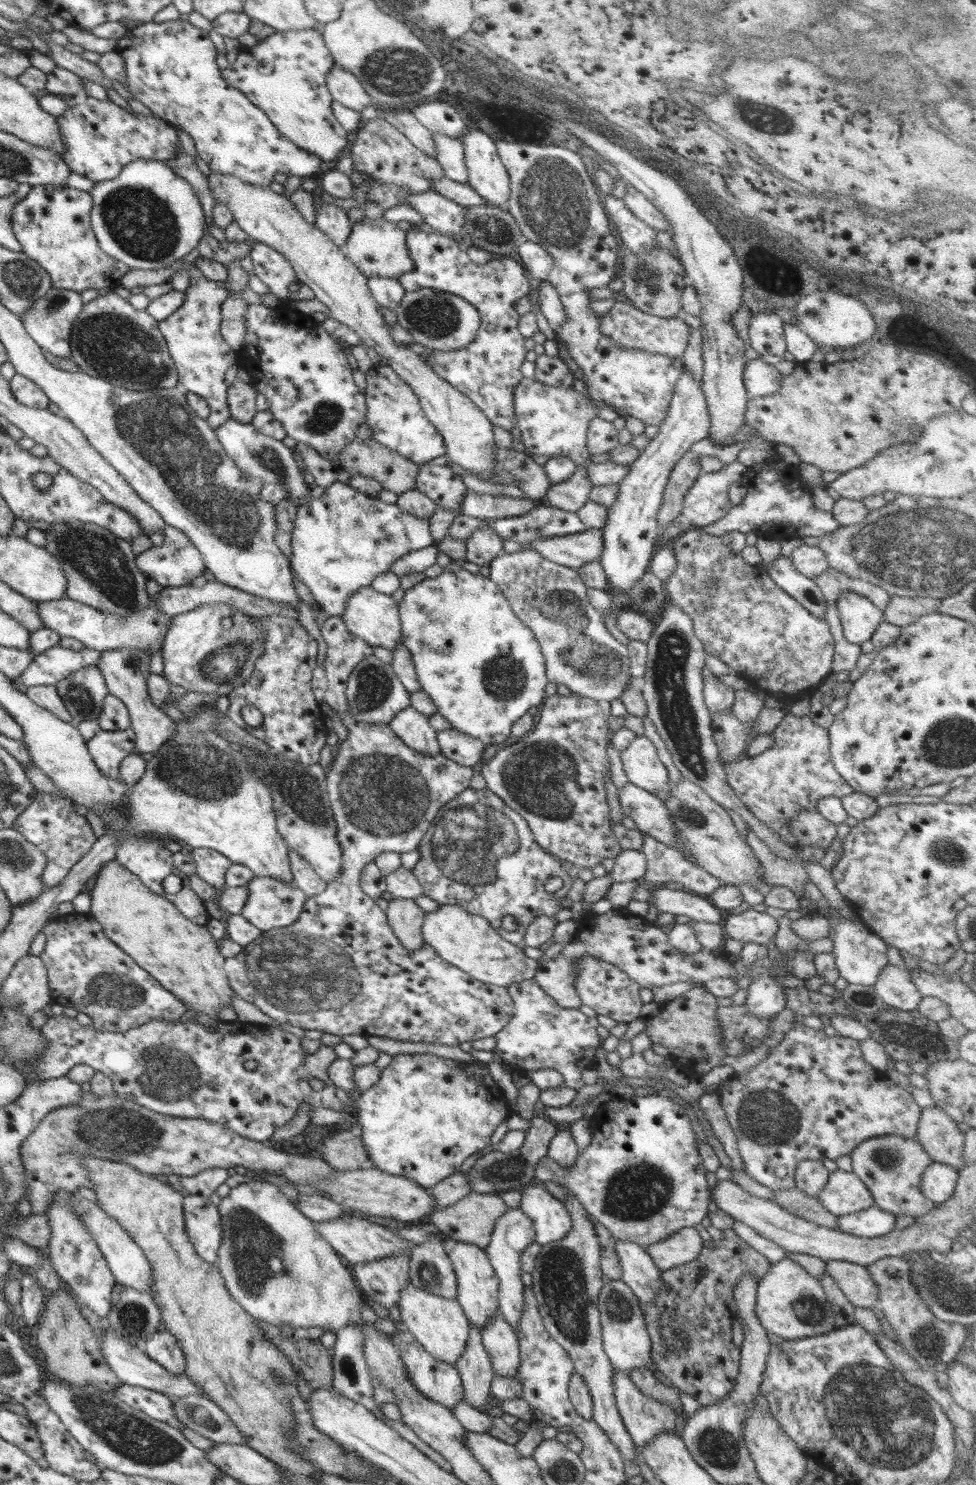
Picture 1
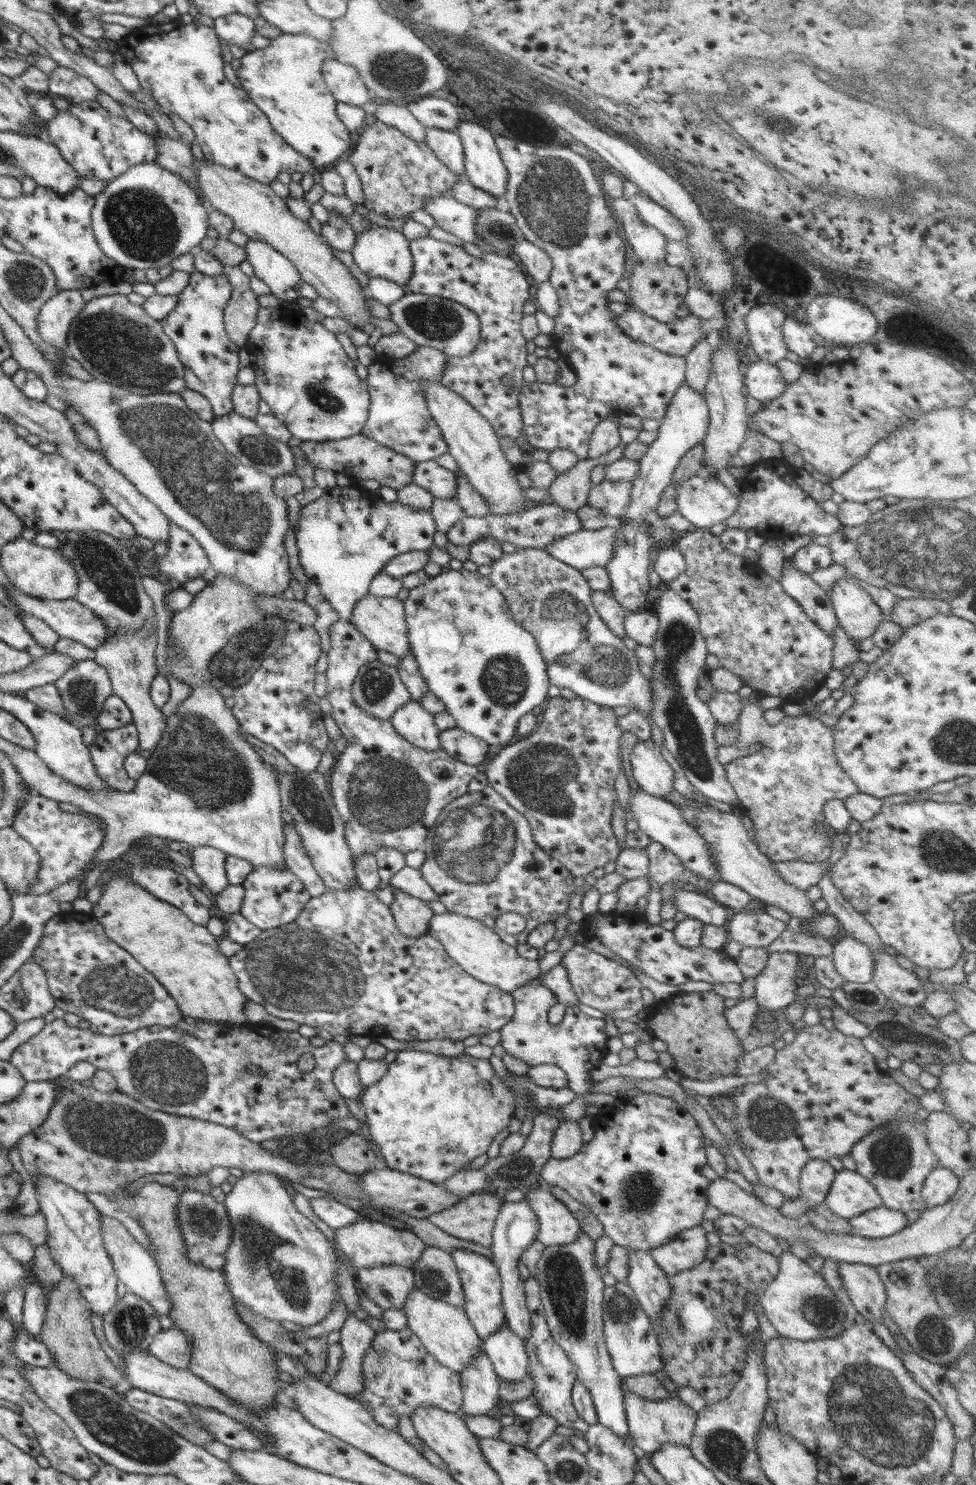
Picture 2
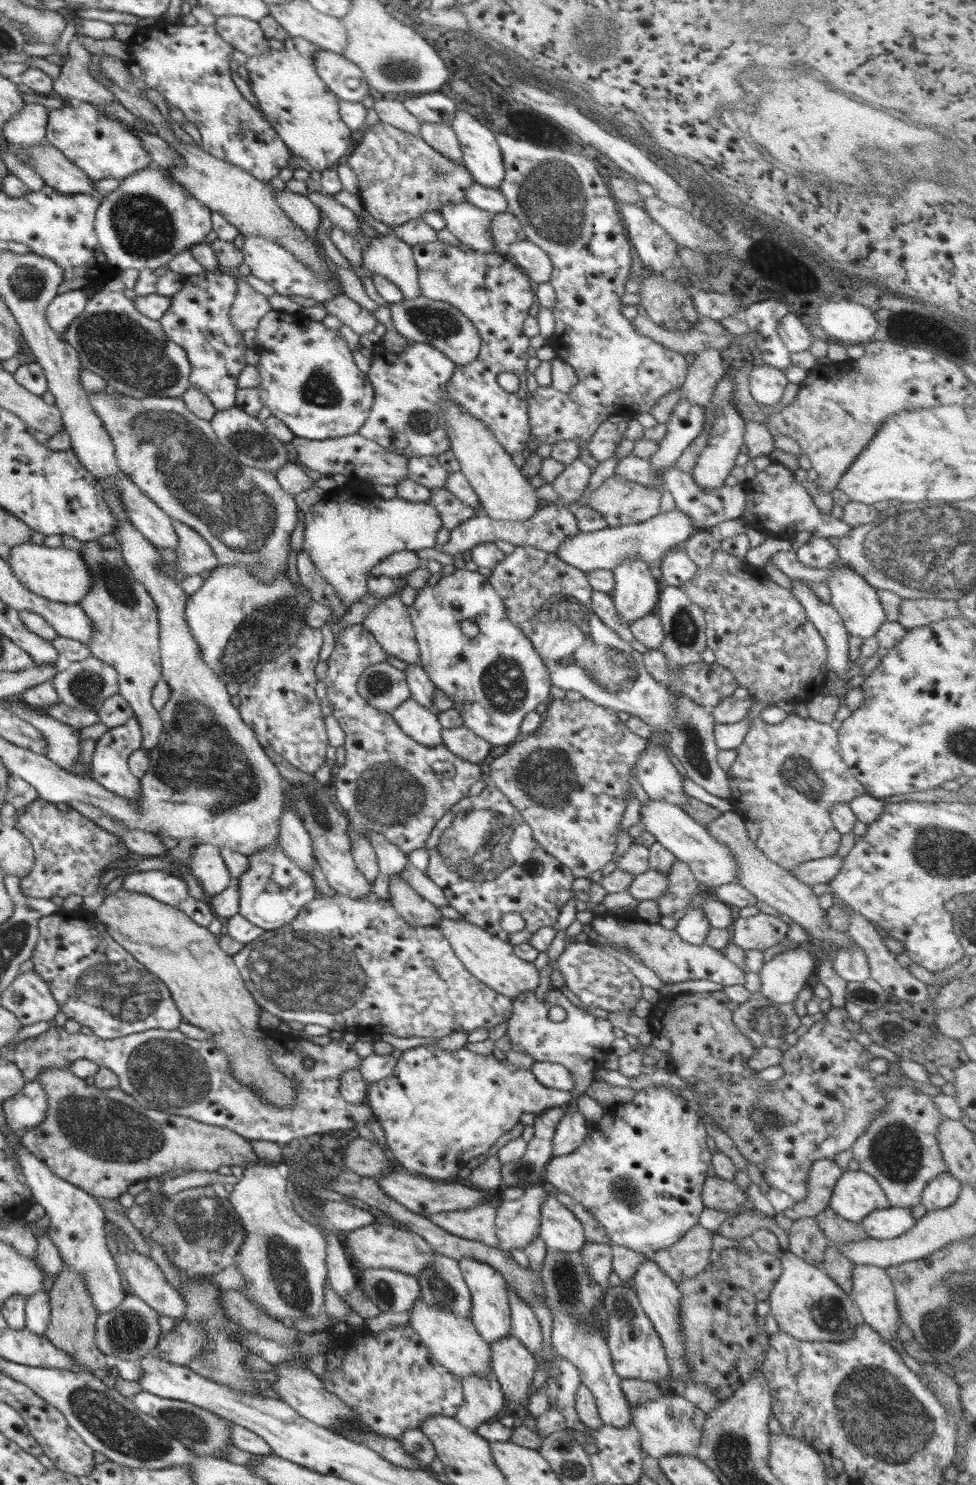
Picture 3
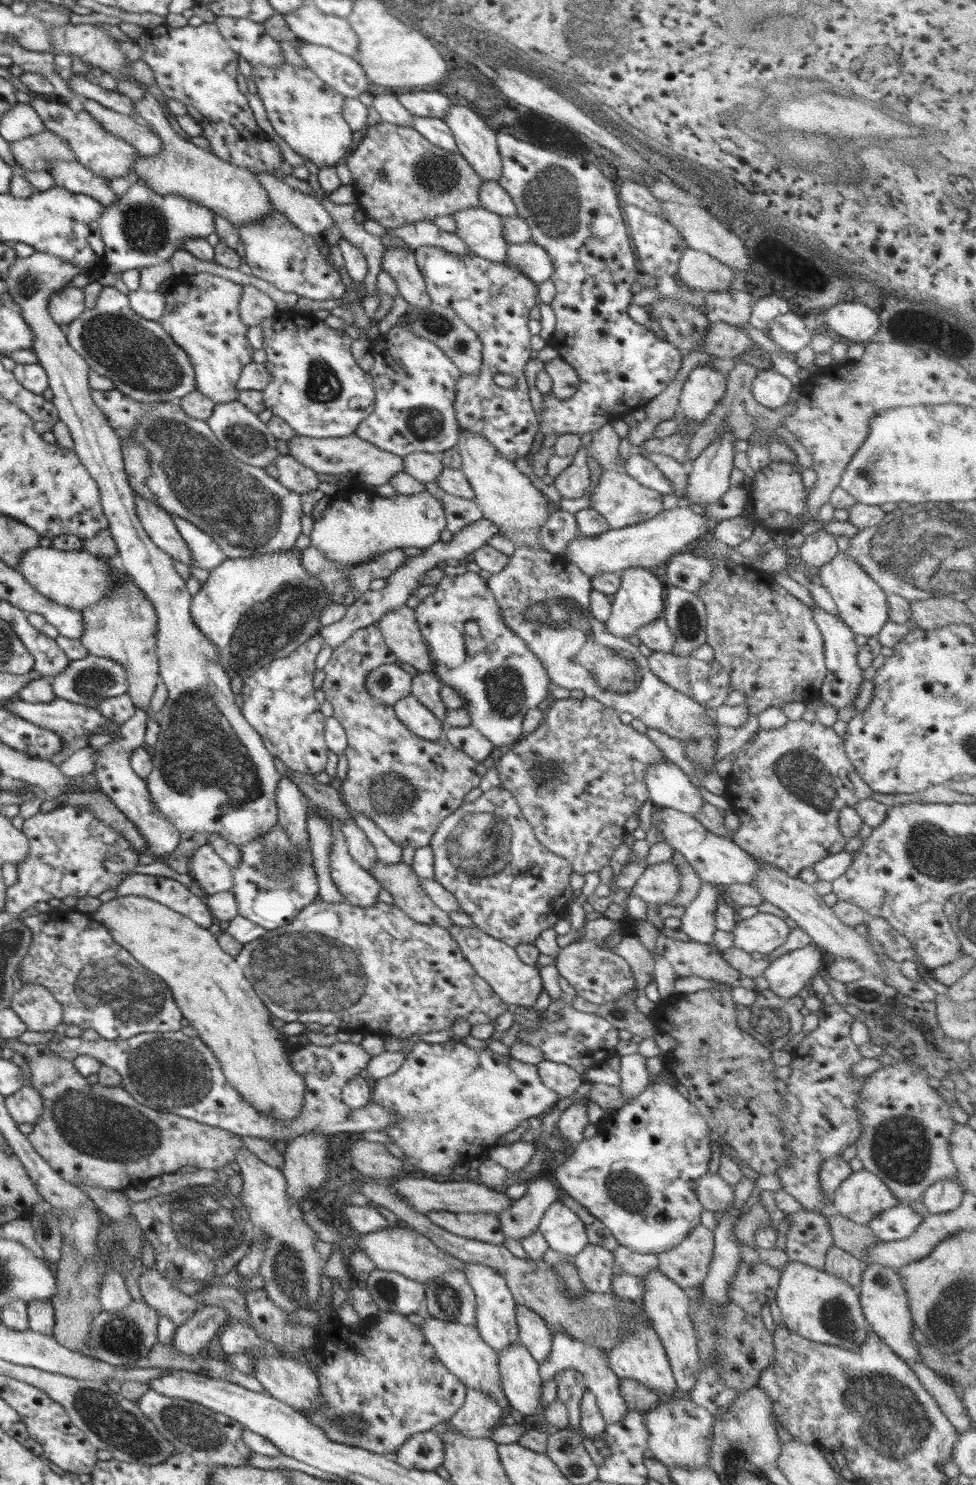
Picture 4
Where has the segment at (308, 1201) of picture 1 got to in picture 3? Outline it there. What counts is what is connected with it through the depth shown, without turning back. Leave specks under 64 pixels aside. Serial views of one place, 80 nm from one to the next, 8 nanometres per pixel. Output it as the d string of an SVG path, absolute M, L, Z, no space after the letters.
M326 1200L323 1204L322 1212L337 1233L347 1233L350 1230L356 1230L375 1222L370 1211L360 1209L347 1201Z

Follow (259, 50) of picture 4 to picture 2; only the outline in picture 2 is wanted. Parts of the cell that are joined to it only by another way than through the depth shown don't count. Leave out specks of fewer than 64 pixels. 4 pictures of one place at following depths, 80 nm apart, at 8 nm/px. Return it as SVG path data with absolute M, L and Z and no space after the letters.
M233 13L214 19L212 30L230 45L236 44L236 46L244 48L246 52L255 50L250 40L252 40L252 36L256 35L256 30L254 30L253 20L249 17Z

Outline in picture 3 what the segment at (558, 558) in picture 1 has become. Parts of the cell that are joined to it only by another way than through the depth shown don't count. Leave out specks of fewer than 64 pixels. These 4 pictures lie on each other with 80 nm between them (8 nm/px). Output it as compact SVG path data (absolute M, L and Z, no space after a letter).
M678 507L670 512L658 513L656 516L632 525L606 527L592 532L578 531L578 534L569 536L558 547L556 556L575 566L583 573L596 570L614 570L630 557L640 557L648 565L659 564L664 555L674 551L680 544L686 543L690 536L699 528L684 511Z

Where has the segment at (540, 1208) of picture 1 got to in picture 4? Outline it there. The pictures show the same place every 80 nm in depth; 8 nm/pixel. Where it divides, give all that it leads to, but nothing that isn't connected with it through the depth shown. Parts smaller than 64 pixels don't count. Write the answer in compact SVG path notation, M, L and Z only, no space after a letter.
M560 1200L548 1207L537 1230L561 1254L575 1257L589 1243L580 1217Z

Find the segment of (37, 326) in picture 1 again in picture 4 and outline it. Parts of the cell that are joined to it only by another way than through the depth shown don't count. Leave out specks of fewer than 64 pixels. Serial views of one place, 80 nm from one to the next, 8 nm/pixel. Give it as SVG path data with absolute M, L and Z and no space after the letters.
M64 285L49 300L50 316L58 326L68 324L86 311L83 289Z

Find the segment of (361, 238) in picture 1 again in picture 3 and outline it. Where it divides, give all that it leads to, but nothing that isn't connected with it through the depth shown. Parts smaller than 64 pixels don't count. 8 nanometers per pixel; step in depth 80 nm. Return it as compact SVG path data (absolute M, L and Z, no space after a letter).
M392 233L377 238L370 238L370 243L363 247L363 266L371 274L382 275L393 282L402 292L403 298L418 298L420 292L417 266L413 257L412 247Z

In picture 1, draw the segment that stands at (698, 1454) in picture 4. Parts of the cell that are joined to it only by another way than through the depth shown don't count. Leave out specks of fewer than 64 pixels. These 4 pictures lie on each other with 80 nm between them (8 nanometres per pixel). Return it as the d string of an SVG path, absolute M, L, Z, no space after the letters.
M612 1368L612 1396L614 1402L616 1402L618 1414L622 1417L624 1427L636 1448L641 1449L648 1441L656 1438L656 1435L660 1435L664 1431L678 1436L682 1435L683 1426L676 1422L677 1414L672 1408L668 1408L668 1406L664 1406L664 1404L660 1404L660 1402L656 1402L656 1400L642 1394L636 1388L636 1385L630 1381L628 1373L616 1371L614 1368Z

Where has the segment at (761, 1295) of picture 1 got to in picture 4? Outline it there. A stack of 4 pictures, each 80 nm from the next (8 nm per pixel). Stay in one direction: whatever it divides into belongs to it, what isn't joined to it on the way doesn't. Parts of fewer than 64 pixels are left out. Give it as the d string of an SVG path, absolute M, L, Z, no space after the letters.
M790 1260L786 1263L775 1300L783 1316L782 1324L814 1342L839 1346L844 1350L857 1350L869 1332L873 1332L863 1315L858 1291L839 1276L812 1268L803 1262Z

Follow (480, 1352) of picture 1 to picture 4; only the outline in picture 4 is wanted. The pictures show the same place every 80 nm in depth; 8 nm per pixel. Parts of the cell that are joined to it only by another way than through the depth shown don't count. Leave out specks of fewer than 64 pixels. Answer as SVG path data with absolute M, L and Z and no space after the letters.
M467 1389L464 1405L449 1421L456 1433L466 1438L485 1438L502 1423L502 1407L488 1395Z

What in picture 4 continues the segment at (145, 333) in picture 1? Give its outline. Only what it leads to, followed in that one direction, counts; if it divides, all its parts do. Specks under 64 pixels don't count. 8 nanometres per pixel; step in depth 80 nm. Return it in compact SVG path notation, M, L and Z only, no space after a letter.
M102 287L96 304L88 308L79 317L68 323L65 330L69 345L88 363L88 366L110 379L116 389L140 403L178 402L187 394L197 390L195 370L188 355L157 321L141 318L129 305L129 298L115 287Z

